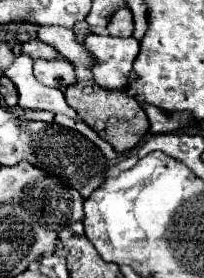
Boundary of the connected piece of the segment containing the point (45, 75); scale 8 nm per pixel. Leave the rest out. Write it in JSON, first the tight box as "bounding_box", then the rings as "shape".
{"bounding_box":[34,58,76,90],"shape":[[[38,58],[38,60],[34,60],[34,76],[42,84],[52,86],[52,88],[60,88],[60,90],[64,90],[76,82],[74,66],[62,58],[56,58],[56,60]]]}

